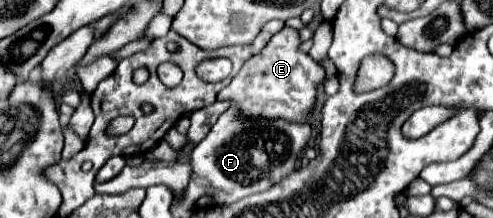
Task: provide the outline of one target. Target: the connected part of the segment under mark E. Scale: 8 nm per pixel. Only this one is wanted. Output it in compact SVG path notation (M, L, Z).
M285 26L257 56L243 64L231 84L217 94L217 100L233 102L245 120L281 118L287 122L309 122L317 104L317 86L325 78L325 70L307 52L301 52L299 46L299 30Z

